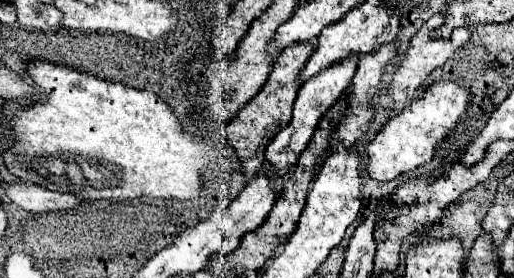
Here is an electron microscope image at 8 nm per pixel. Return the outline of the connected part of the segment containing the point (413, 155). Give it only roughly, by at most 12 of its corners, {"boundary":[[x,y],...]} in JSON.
{"boundary":[[439,81],[367,143],[375,181],[427,163],[469,91]]}

